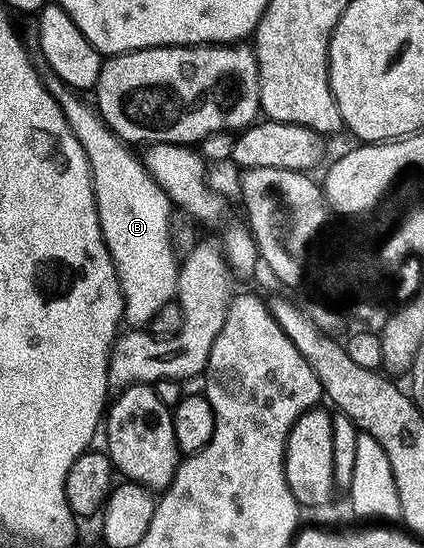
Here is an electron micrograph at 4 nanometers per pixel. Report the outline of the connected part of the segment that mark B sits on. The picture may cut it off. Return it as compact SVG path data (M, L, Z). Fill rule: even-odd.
M60 84L52 90L54 100L62 108L66 116L66 124L78 136L82 148L90 164L92 183L96 189L96 207L98 208L99 226L102 228L103 238L108 245L111 259L114 260L118 272L120 287L123 290L124 316L126 323L130 318L147 318L152 322L157 313L177 295L177 280L179 278L179 259L172 247L170 224L172 219L172 205L168 193L159 188L150 187L148 171L144 169L143 161L131 154L129 147L121 142L113 130L108 129L104 119L100 117L95 105L83 102L79 93Z

